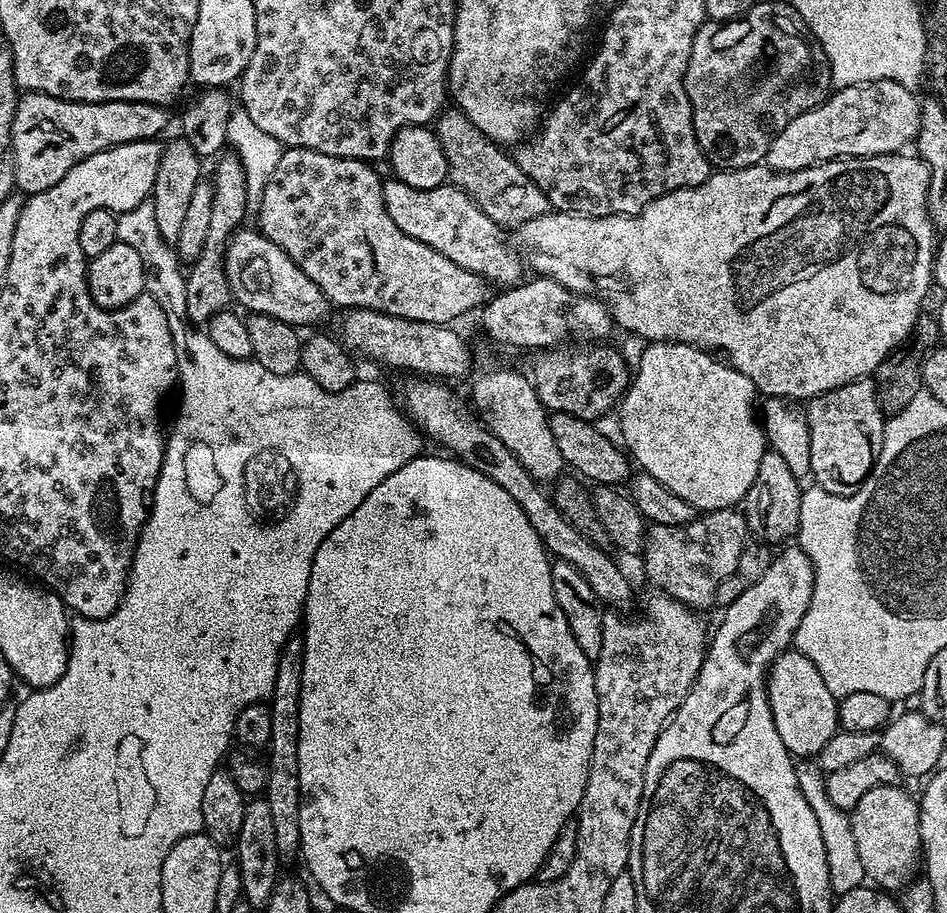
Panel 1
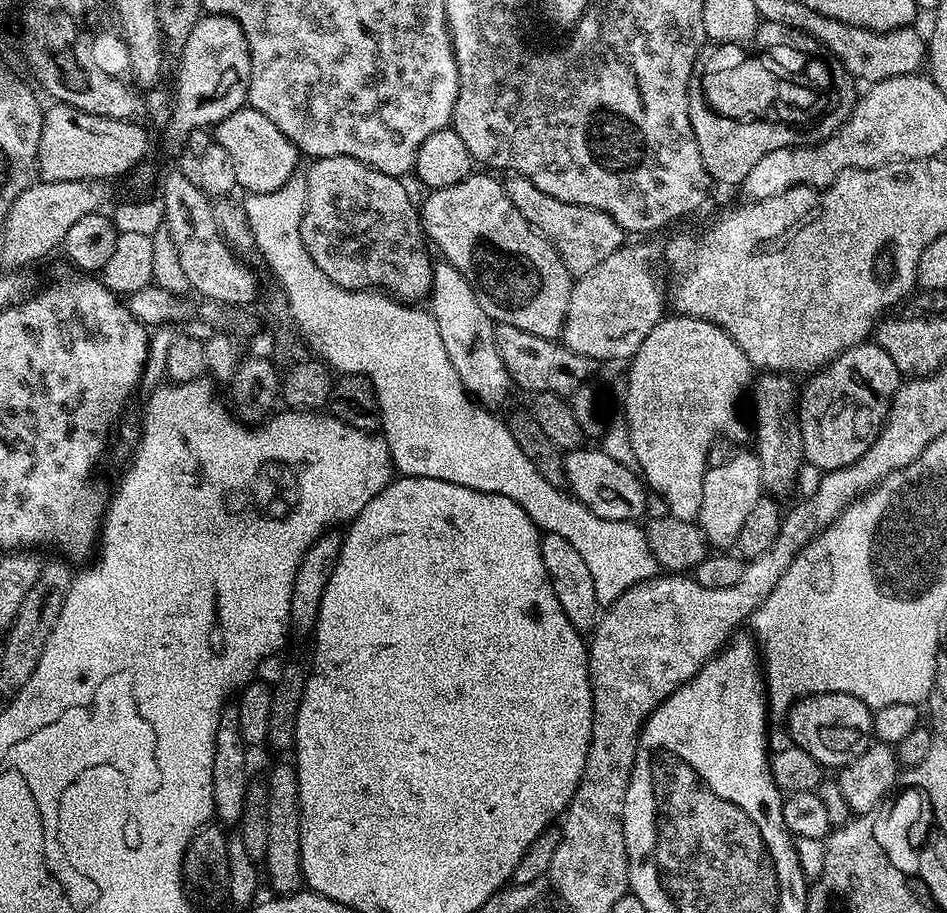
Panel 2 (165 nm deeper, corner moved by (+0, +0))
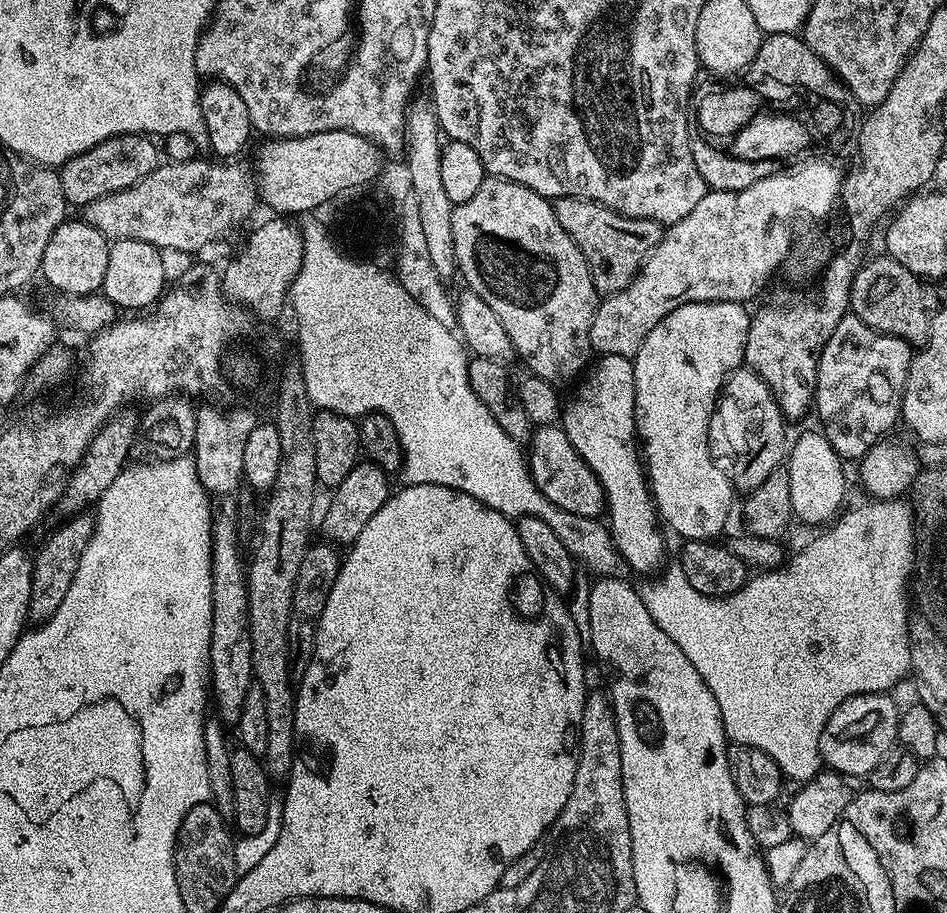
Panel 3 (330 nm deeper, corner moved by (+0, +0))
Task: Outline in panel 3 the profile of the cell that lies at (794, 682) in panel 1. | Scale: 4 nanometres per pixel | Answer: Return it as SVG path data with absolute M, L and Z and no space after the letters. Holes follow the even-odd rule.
M868 692L865 696L851 696L846 702L830 714L826 726L820 735L820 759L831 771L845 778L851 776L867 777L868 773L886 758L886 754L898 741L898 722L901 709L891 700L891 695Z

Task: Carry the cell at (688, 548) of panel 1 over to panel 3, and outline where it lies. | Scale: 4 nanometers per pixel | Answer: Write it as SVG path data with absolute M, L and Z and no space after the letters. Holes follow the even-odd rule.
M747 366L736 368L724 381L720 390L720 399L716 401L716 409L712 411L712 421L708 427L708 444L712 447L713 457L722 465L737 493L749 494L766 481L770 474L785 463L789 454L790 436L786 429L786 421L770 386L762 382L762 378Z

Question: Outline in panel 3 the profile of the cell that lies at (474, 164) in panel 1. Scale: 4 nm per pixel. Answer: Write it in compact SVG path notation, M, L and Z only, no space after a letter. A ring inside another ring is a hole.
M562 196L553 203L552 209L558 218L558 226L574 238L574 246L582 250L586 262L592 268L592 277L597 293L601 297L613 296L615 292L620 292L640 273L644 266L644 259L660 244L662 235L661 225L656 224L653 220L639 220L624 216L620 212L610 210L605 204L596 204L593 200L579 200L576 196Z

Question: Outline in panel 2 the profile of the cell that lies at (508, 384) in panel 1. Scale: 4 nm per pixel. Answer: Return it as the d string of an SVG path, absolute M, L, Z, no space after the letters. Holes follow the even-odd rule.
M440 258L432 266L432 290L430 293L430 311L438 326L438 334L442 334L442 346L446 346L446 358L450 358L450 366L454 366L454 374L468 391L483 407L489 410L500 410L508 400L508 395L514 392L514 385L502 357L498 354L498 346L494 346L494 321L482 310L482 302L474 294L470 282L466 282L457 268L449 260Z

